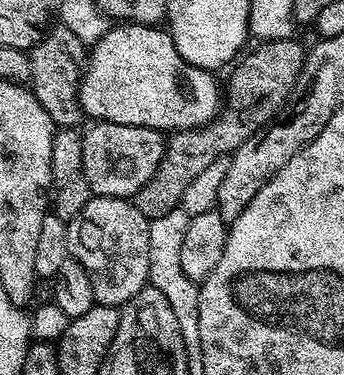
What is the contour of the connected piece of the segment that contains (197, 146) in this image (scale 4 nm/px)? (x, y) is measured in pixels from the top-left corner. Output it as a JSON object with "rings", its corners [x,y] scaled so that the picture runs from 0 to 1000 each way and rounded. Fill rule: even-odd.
{"rings":[[[834,99],[805,109],[759,109],[741,125],[747,131],[724,128],[695,155],[683,176],[689,184],[666,200],[663,227],[657,216],[657,267],[628,315],[581,344],[526,344],[485,368],[477,421],[471,435],[459,435],[459,456],[424,488],[424,499],[395,512],[390,528],[401,563],[413,563],[413,573],[433,589],[526,555],[541,499],[610,435],[683,408],[692,392],[703,392],[703,381],[715,381],[715,371],[727,371],[727,360],[747,355],[826,288],[884,176],[887,123]]]}

